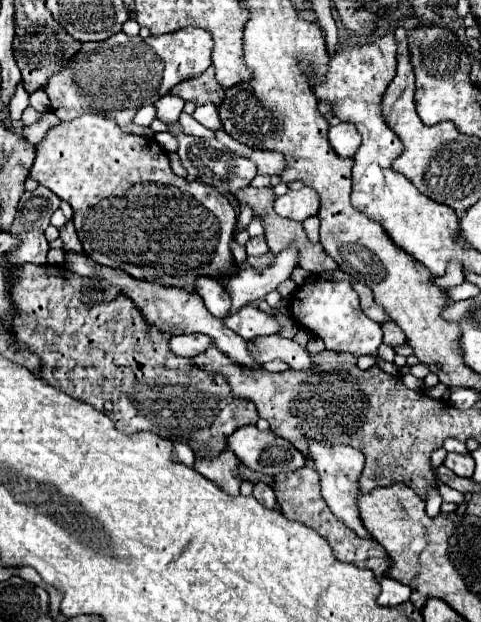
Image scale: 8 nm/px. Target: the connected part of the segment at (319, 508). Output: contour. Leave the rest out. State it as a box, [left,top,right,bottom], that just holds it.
[274,463,392,577]

